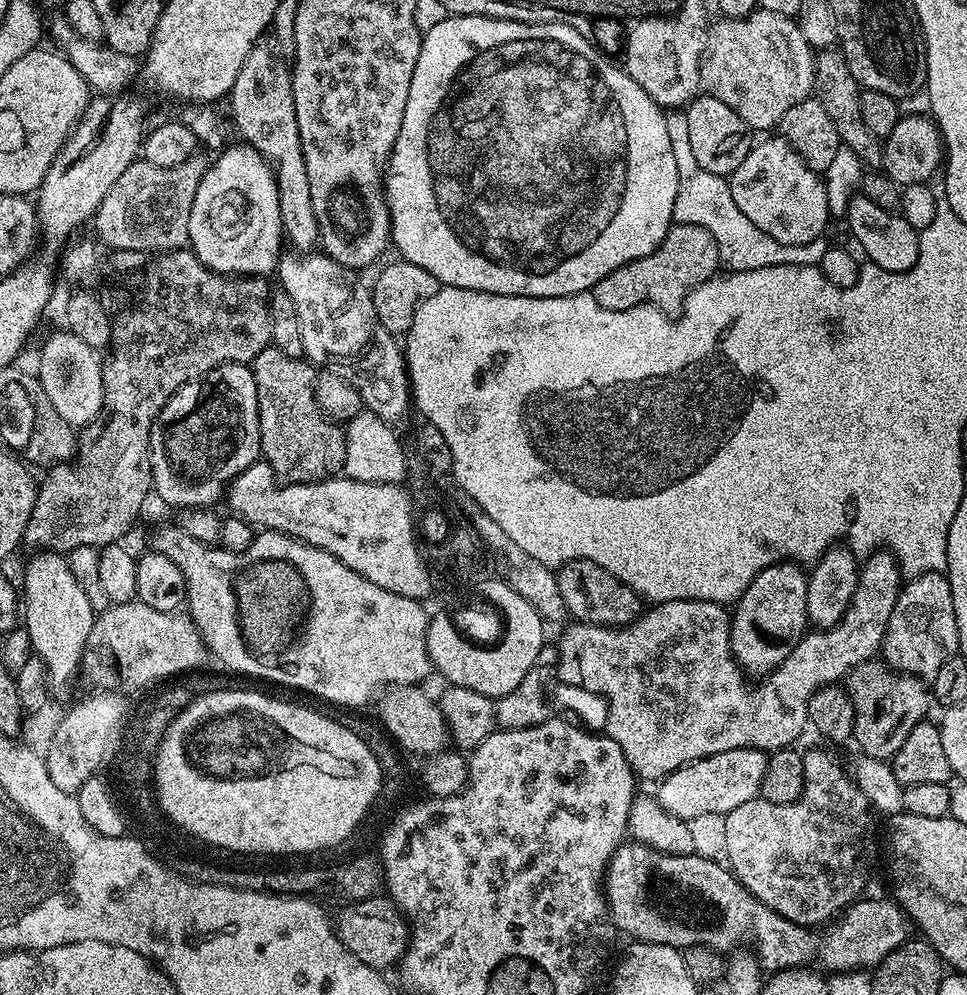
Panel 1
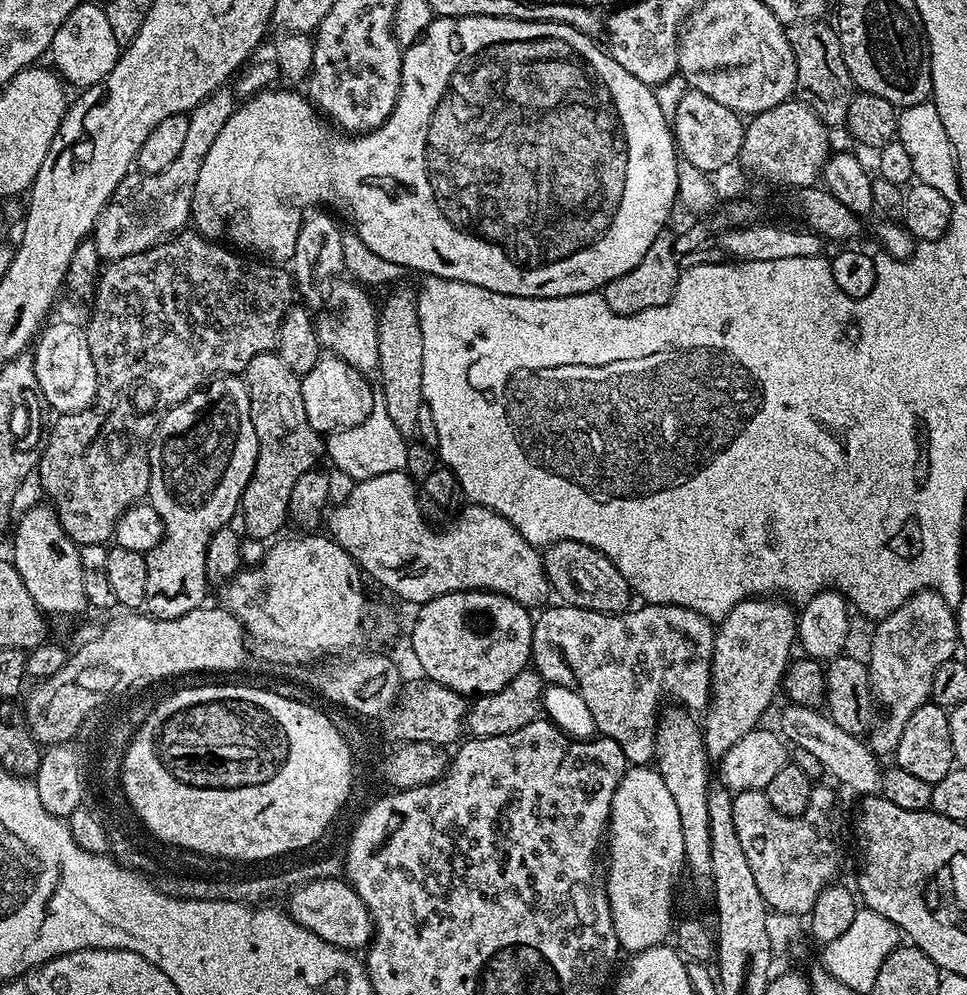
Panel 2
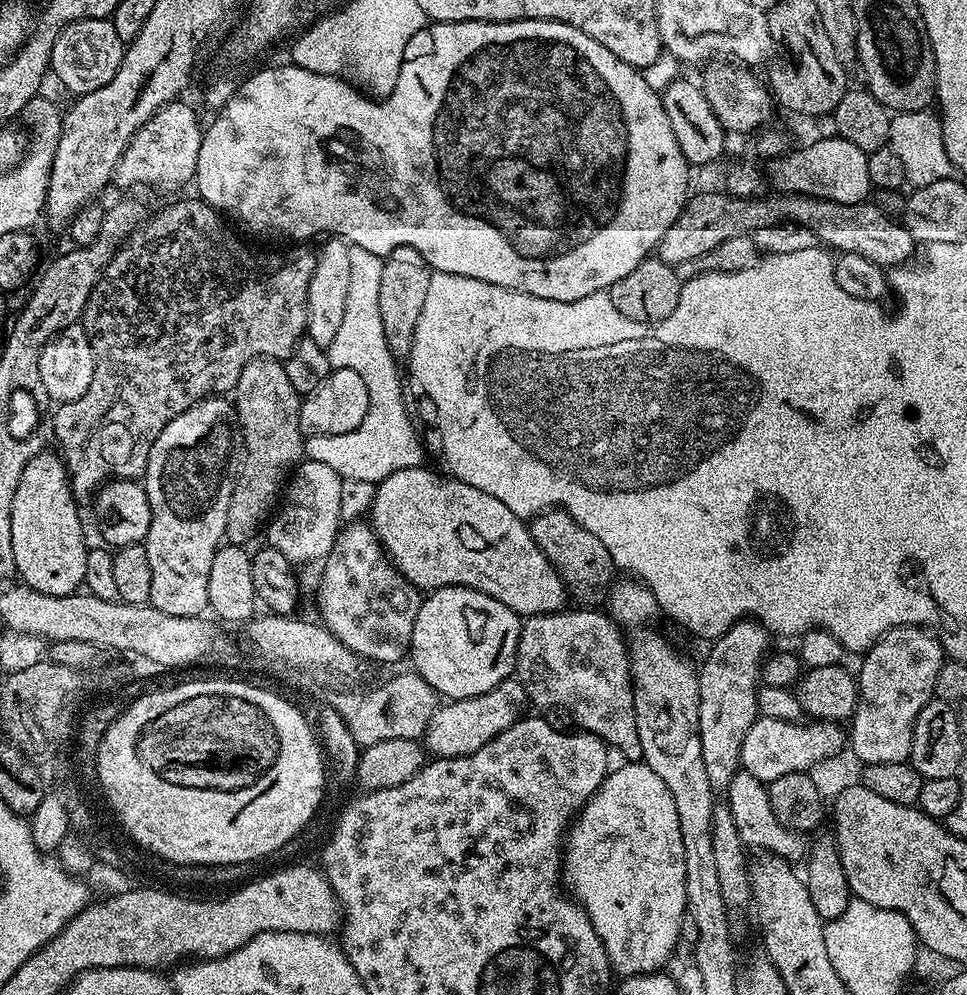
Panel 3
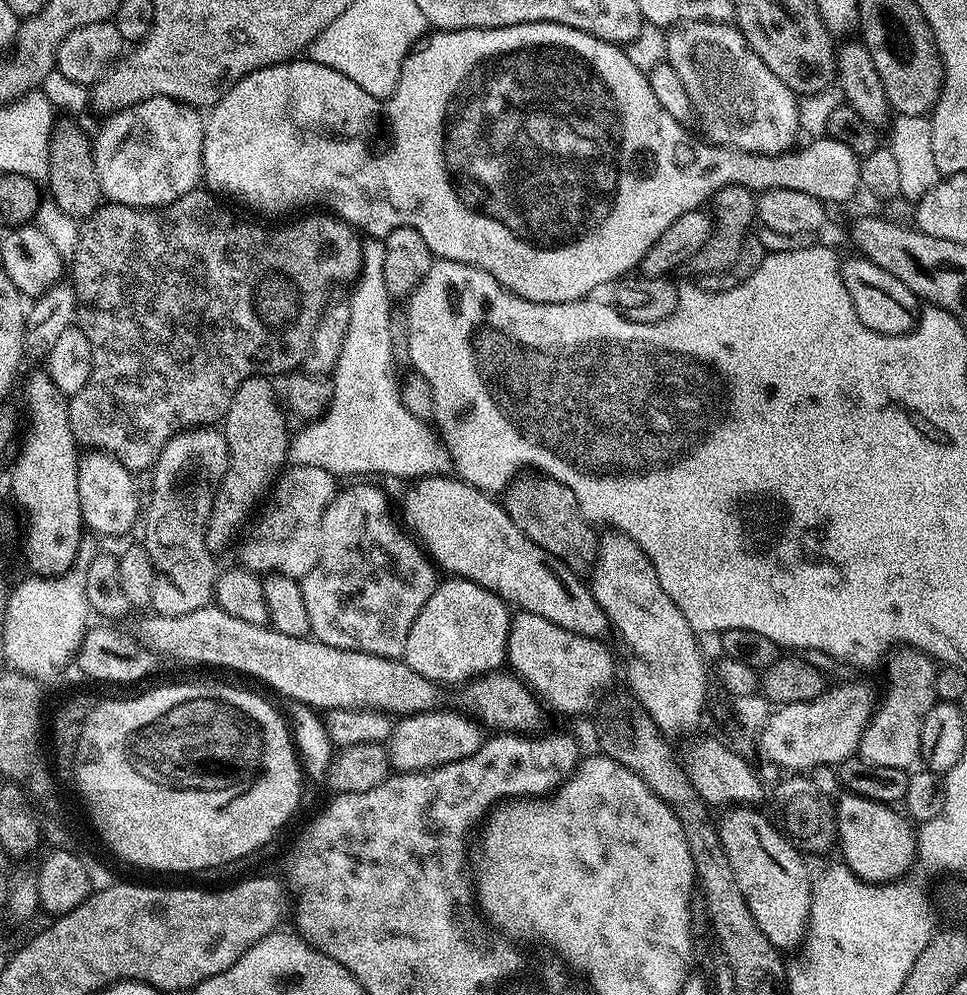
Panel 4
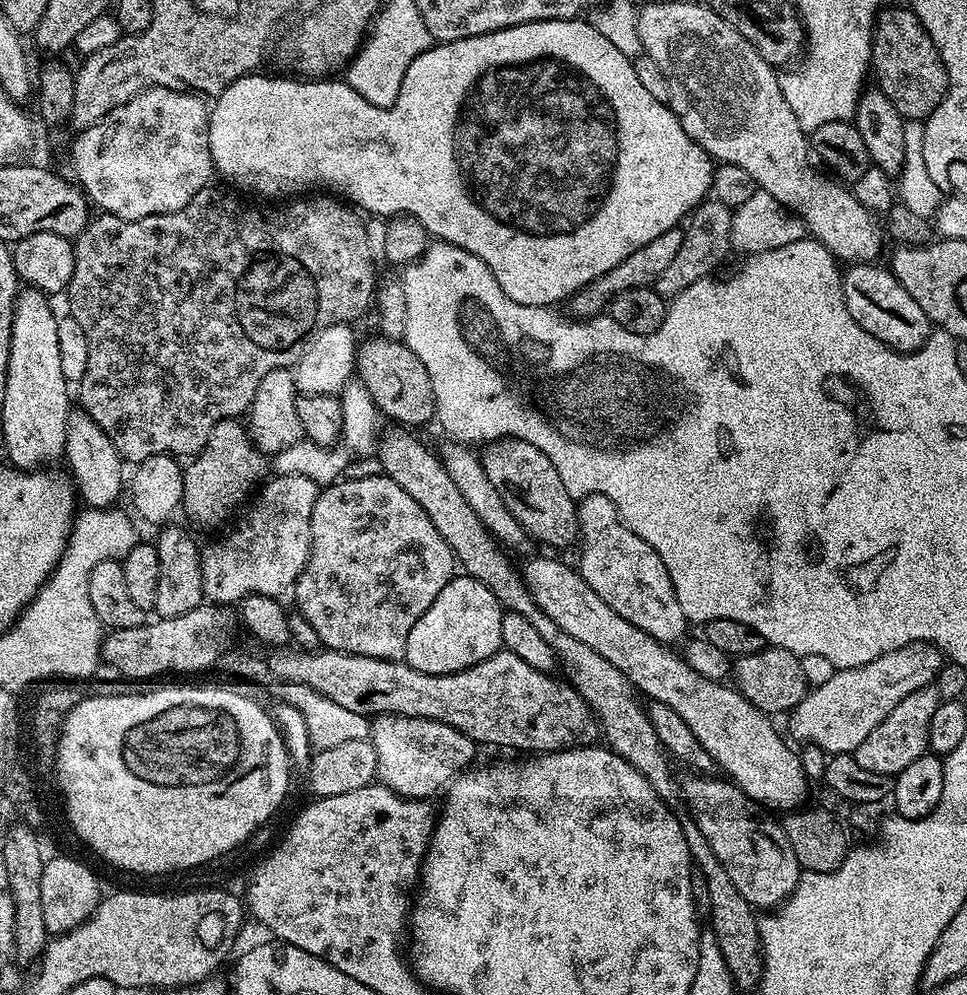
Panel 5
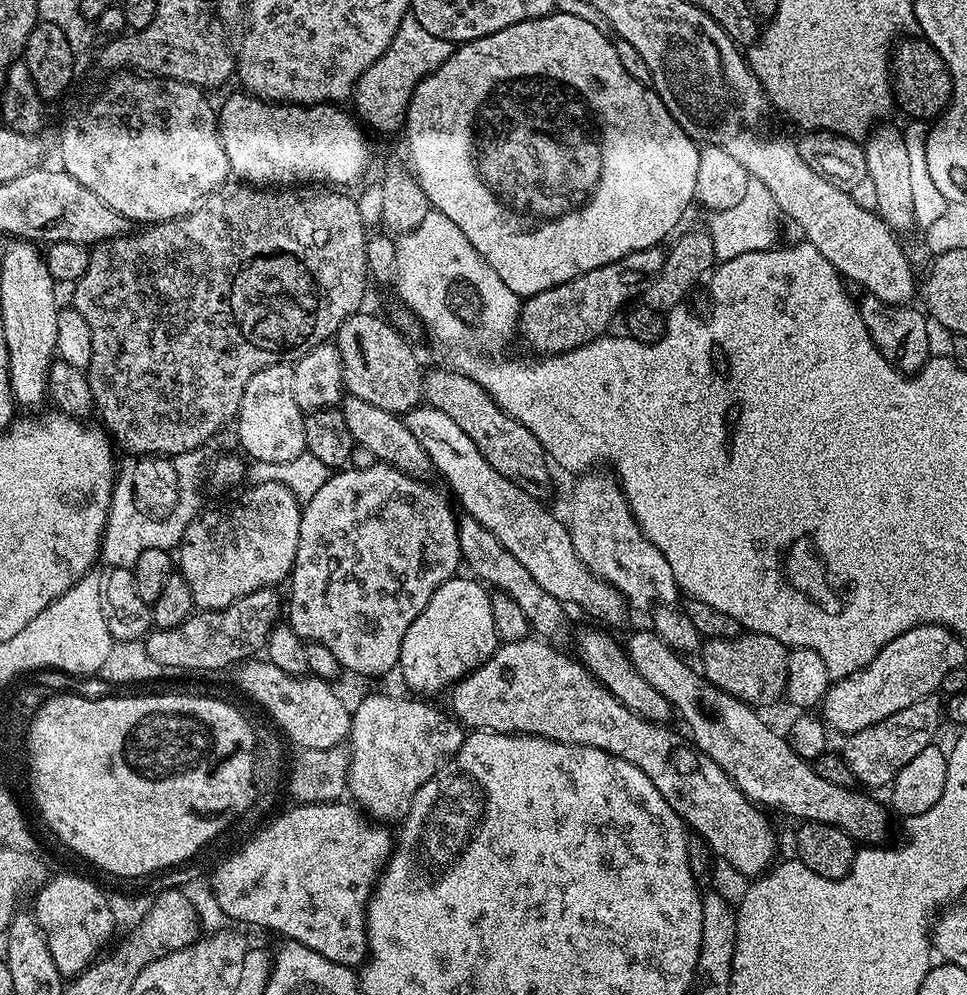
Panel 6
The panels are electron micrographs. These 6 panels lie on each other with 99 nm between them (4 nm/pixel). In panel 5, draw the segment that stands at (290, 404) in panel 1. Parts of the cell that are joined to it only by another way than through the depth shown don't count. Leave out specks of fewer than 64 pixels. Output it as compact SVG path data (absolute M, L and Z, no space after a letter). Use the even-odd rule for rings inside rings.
M236 418L218 422L218 426L210 430L206 446L189 459L183 469L183 515L188 515L194 523L204 528L218 527L236 507L239 509L265 479L264 471L269 471L270 464L265 454L253 444L249 429L240 422Z

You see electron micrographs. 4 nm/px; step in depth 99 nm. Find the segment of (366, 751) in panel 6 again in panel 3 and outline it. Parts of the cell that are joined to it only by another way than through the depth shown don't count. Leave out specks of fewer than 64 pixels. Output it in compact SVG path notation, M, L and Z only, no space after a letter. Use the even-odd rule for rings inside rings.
M515 678L503 680L501 684L494 686L494 690L486 694L478 694L474 698L448 700L441 703L430 718L422 743L425 749L436 758L469 756L474 754L474 750L486 746L486 742L493 740L502 730L514 726L516 721L525 715L524 707L529 707L529 704L526 690Z

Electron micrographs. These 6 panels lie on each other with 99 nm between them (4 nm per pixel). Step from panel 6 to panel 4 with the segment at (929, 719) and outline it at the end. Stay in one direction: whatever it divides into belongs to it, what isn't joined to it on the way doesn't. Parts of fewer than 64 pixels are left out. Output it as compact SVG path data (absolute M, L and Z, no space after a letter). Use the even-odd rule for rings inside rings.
M907 646L897 647L887 657L887 664L889 674L896 677L893 678L888 693L879 701L872 720L862 734L858 756L874 766L894 766L908 770L913 767L912 763L920 760L922 722L938 702L934 690L938 664L925 652Z

